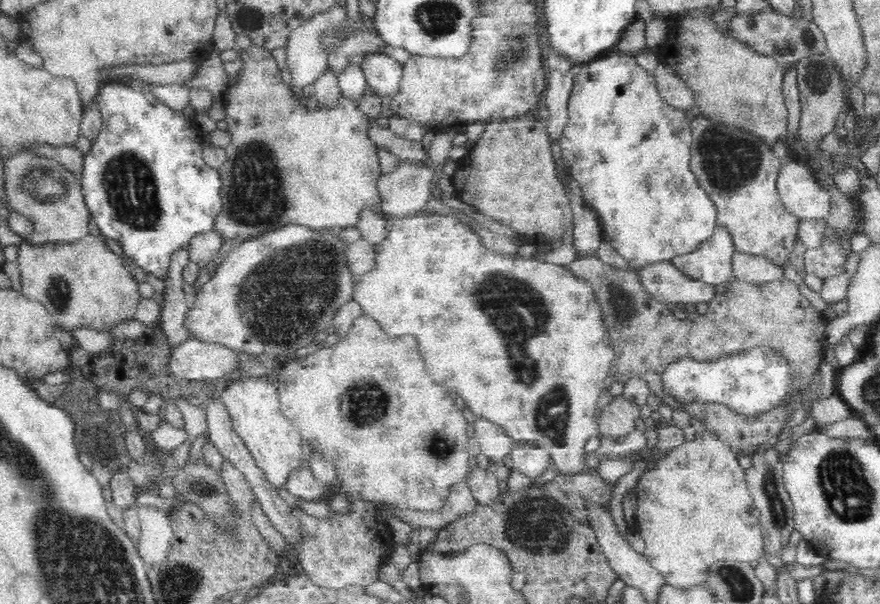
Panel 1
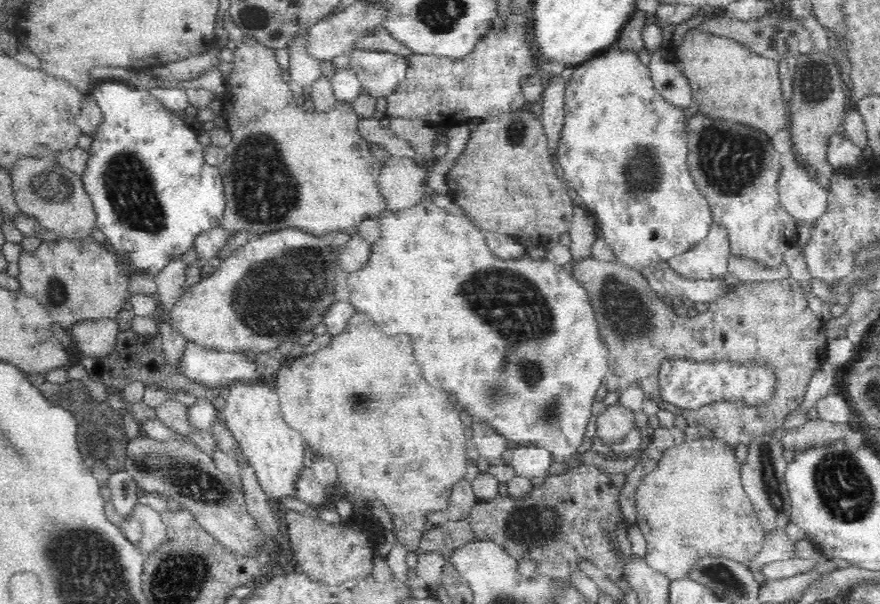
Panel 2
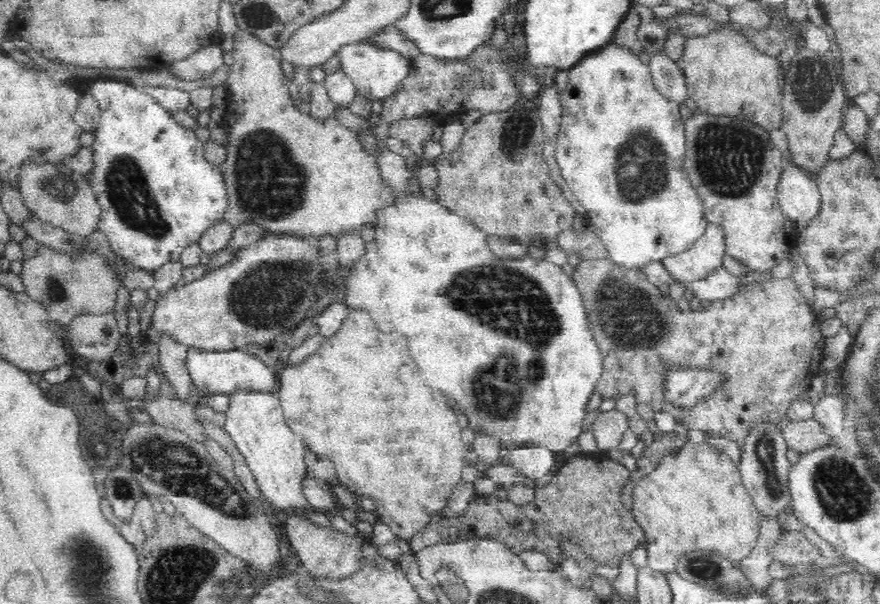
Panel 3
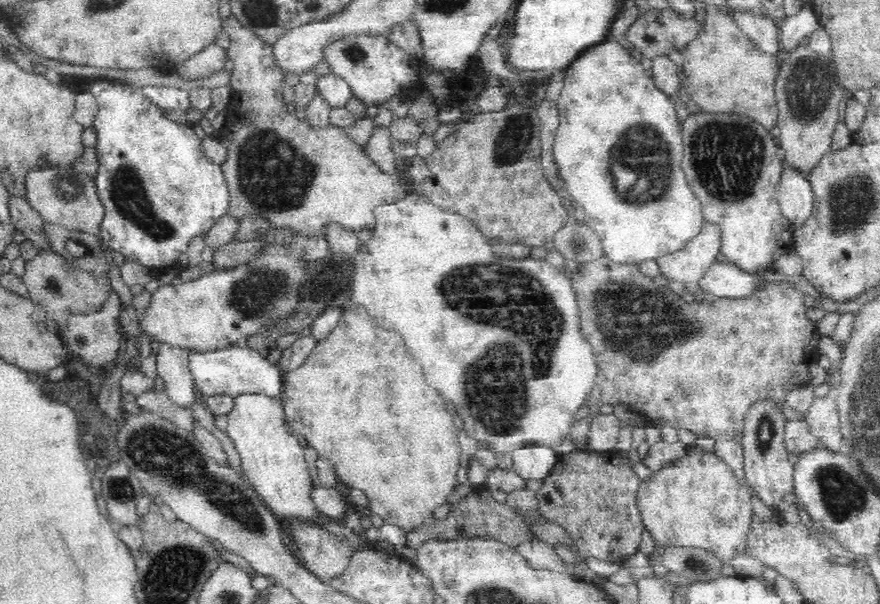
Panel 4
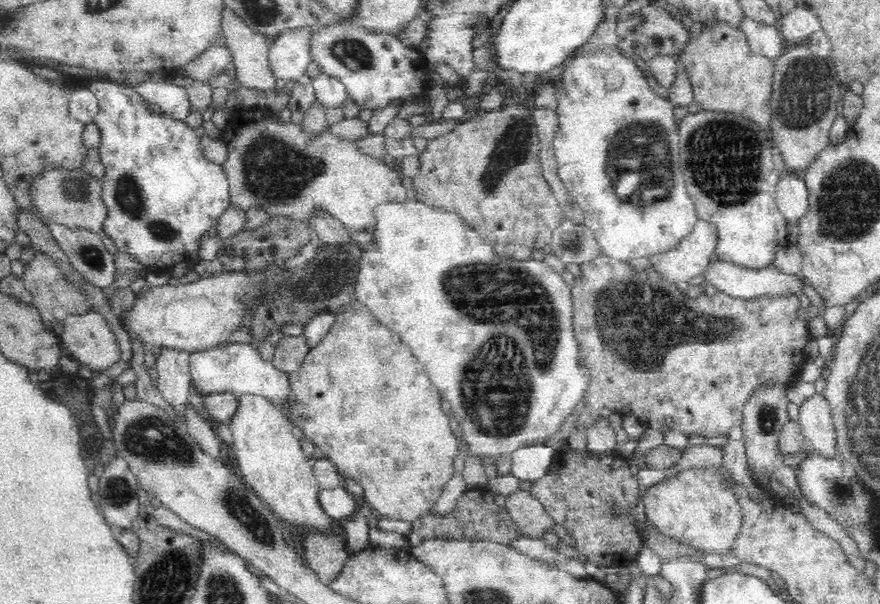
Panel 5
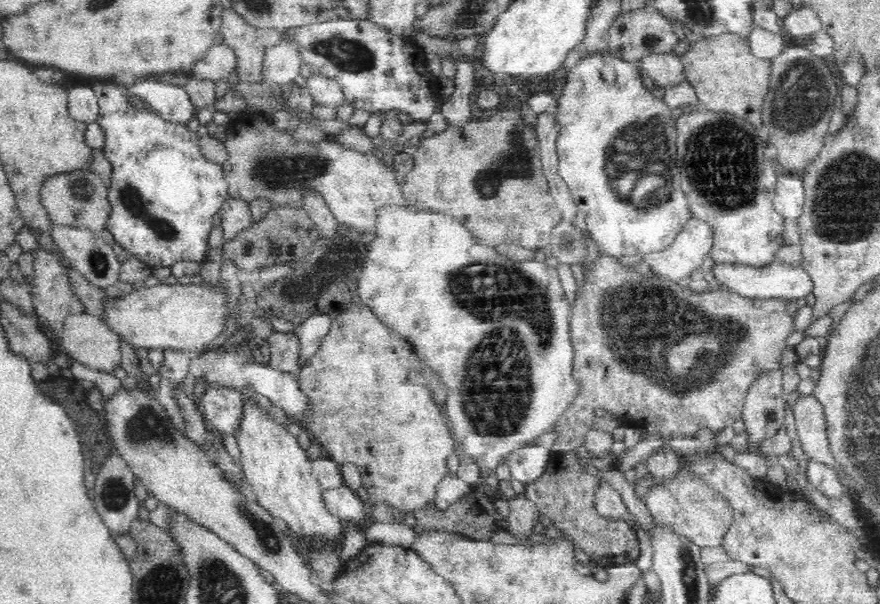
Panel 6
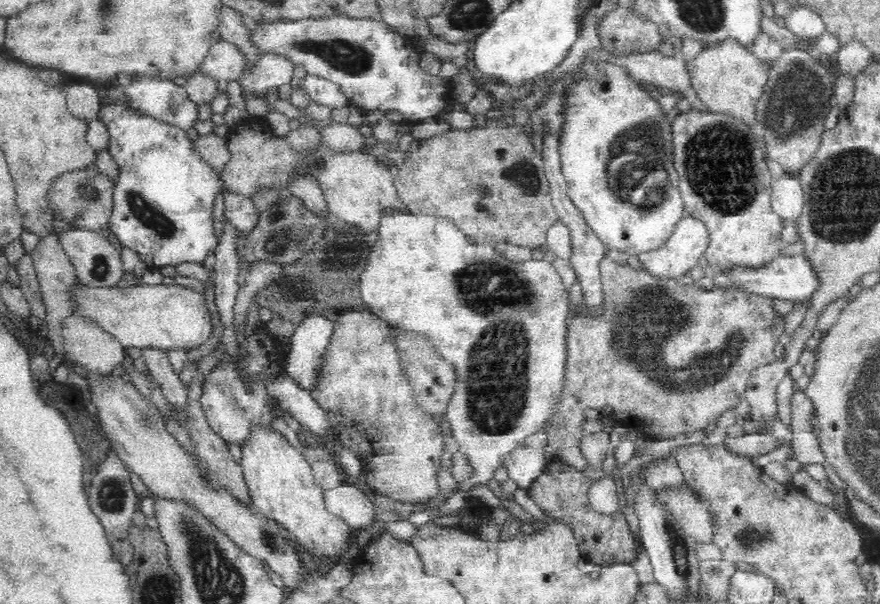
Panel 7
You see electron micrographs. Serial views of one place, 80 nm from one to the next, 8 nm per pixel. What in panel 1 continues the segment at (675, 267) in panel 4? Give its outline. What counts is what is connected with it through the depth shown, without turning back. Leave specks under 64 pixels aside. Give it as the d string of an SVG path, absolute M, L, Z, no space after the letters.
M716 226L706 242L692 252L675 256L671 263L686 277L717 286L733 279L734 253L732 235L728 229Z

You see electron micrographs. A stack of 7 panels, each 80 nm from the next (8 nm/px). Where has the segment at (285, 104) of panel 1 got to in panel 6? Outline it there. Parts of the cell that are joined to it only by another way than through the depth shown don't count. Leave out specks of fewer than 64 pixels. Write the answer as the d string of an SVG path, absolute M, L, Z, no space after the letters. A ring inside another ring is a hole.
M223 9L219 34L238 56L239 80L259 84L266 49L258 41L257 28L249 26L234 9ZM244 110L235 116L227 128L225 147L229 158L221 164L223 177L227 182L227 191L230 196L242 197L250 202L258 197L269 198L272 206L301 204L301 190L303 188L318 189L328 208L333 212L339 223L344 223L361 233L374 232L377 228L377 212L382 206L407 206L400 190L399 175L392 169L390 163L381 160L373 153L361 153L357 150L344 148L334 143L332 138L324 141L294 143L293 128L285 132L276 131L271 121L262 112Z

